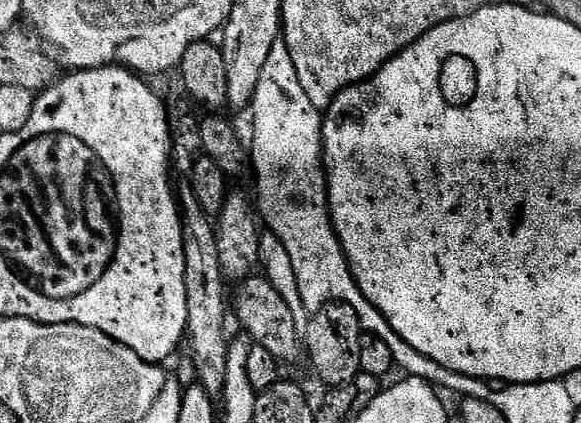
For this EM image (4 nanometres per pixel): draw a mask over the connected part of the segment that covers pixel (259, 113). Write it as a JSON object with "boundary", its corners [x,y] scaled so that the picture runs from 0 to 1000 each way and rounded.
{"boundary":[[[489,95],[477,97],[473,111],[466,111],[466,132],[453,156],[453,177],[446,177],[434,267],[432,400],[442,407],[439,475],[446,487],[446,513],[494,584],[515,697],[528,730],[544,735],[573,712],[590,712],[611,726],[623,790],[659,801],[673,825],[678,865],[685,875],[690,870],[692,884],[737,901],[759,924],[775,920],[780,929],[793,929],[795,941],[840,948],[842,929],[850,920],[843,903],[764,872],[749,858],[749,849],[721,839],[707,811],[680,792],[673,764],[666,764],[661,745],[621,695],[608,643],[601,638],[601,615],[594,608],[587,567],[573,544],[573,515],[566,511],[566,440],[552,331],[556,267],[542,253],[542,243],[535,243],[528,215],[522,215],[522,196],[515,196],[515,168],[508,168],[508,149],[501,149],[501,121],[494,121]]]}

